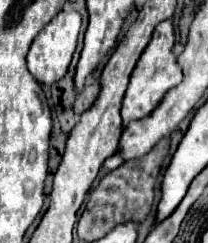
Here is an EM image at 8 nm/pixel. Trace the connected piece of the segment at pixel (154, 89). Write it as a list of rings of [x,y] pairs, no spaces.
[[[166,19],[154,29],[150,43],[146,45],[142,57],[138,59],[138,63],[136,63],[132,75],[130,75],[130,85],[128,85],[128,91],[124,95],[124,103],[122,103],[122,121],[124,121],[124,125],[132,119],[146,117],[162,101],[164,93],[168,93],[168,89],[176,87],[182,81],[182,69],[178,67],[176,55],[172,51],[174,43],[176,43],[174,21]]]

